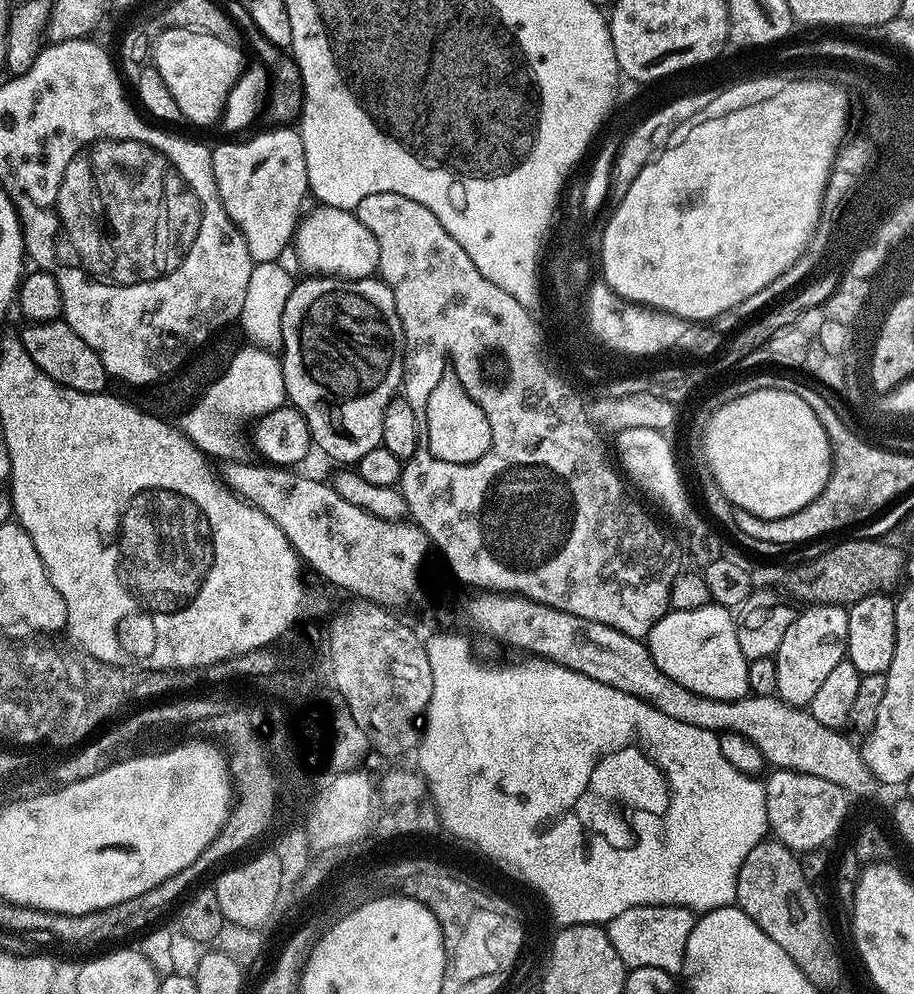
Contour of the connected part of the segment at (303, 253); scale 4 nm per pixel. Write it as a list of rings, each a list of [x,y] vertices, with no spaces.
[[[316,206],[316,209],[309,216],[307,213],[296,225],[294,247],[300,259],[301,269],[308,274],[319,274],[345,280],[366,280],[380,267],[378,242],[374,238],[374,234],[370,230],[366,230],[366,226],[362,226],[355,211],[346,208]]]

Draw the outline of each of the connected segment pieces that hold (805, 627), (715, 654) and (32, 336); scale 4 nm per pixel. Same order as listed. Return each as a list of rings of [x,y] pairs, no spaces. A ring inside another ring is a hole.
[[[814,604],[797,611],[794,622],[782,637],[775,662],[778,666],[778,690],[776,695],[795,708],[811,705],[814,694],[822,687],[822,681],[829,676],[848,654],[850,622],[848,608],[842,604]]]
[[[709,603],[700,609],[670,610],[649,630],[646,643],[662,671],[690,691],[715,700],[741,700],[749,695],[750,661],[738,646],[733,609]]]
[[[64,319],[46,320],[43,322],[32,322],[22,330],[19,329],[18,335],[22,346],[26,346],[26,354],[34,358],[34,366],[42,370],[54,382],[58,382],[63,388],[78,390],[86,394],[105,391],[109,386],[110,377],[102,366],[102,358],[74,334],[74,330],[65,322]]]

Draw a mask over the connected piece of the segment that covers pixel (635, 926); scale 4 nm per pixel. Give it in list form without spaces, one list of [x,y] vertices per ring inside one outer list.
[[[638,906],[615,916],[606,931],[618,958],[622,958],[625,969],[657,968],[673,974],[683,973],[684,951],[690,938],[690,930],[695,927],[697,917],[690,908],[678,906]]]

